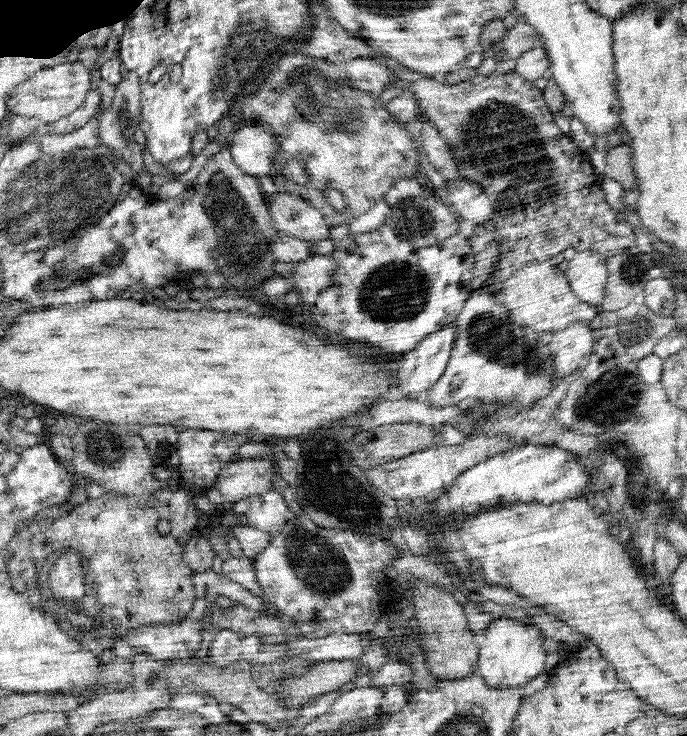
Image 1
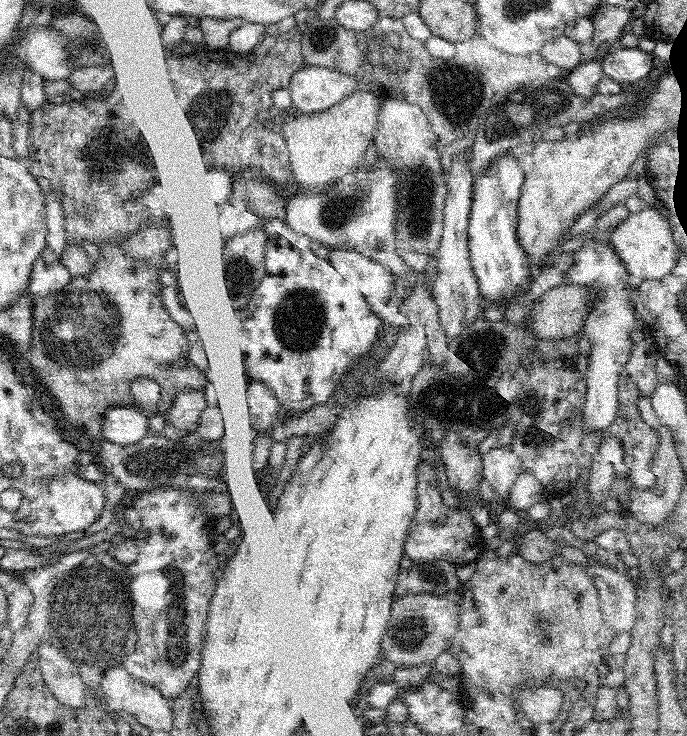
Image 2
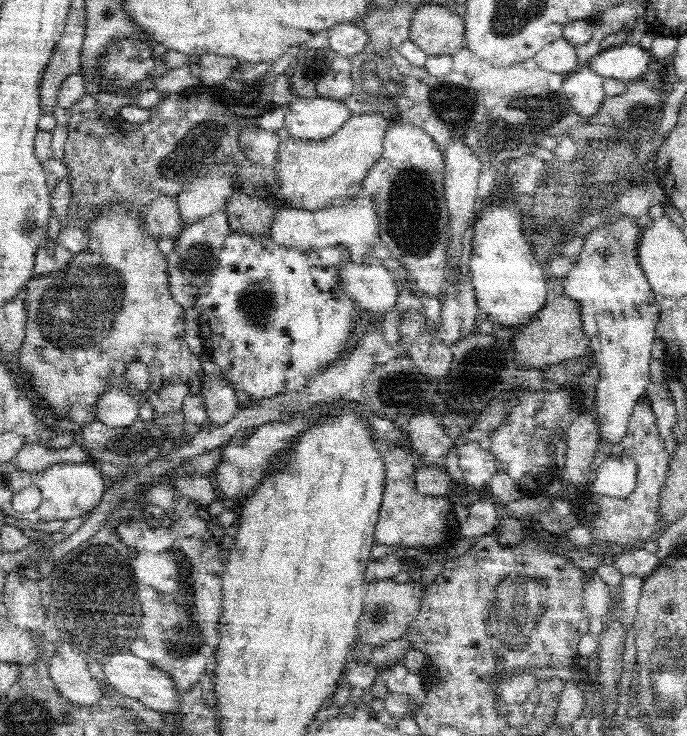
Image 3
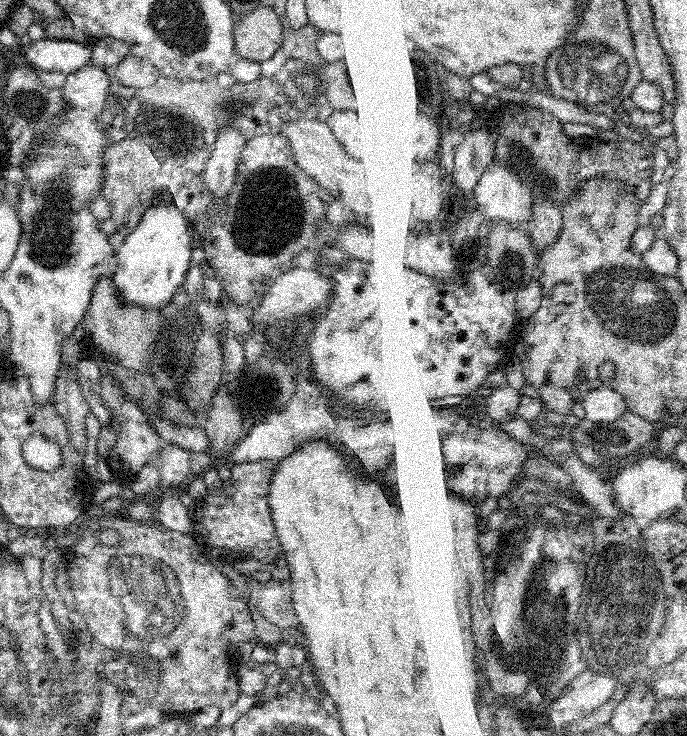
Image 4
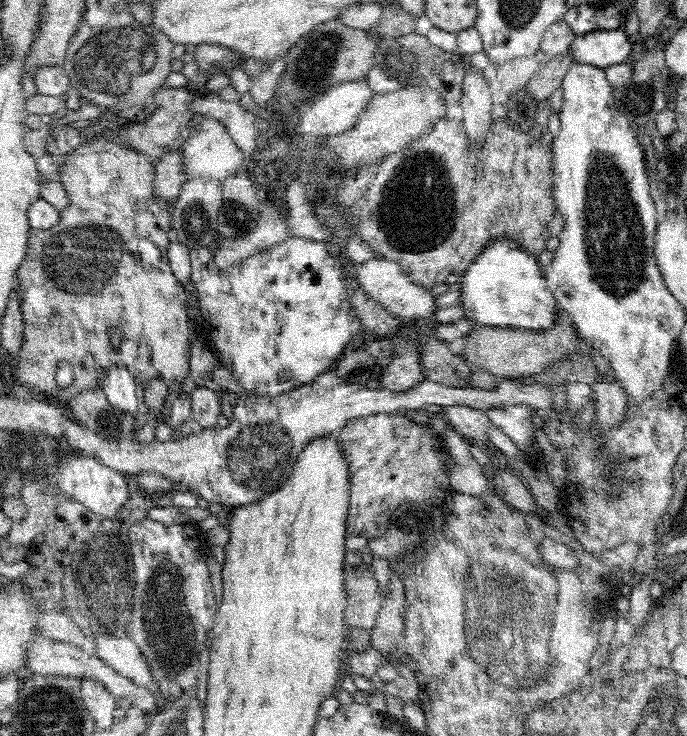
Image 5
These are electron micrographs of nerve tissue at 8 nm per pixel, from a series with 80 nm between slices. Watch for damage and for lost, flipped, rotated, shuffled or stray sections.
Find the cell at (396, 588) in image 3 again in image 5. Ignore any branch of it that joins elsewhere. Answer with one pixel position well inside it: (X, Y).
(364, 591)

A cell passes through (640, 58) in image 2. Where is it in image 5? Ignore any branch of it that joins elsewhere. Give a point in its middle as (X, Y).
(601, 48)

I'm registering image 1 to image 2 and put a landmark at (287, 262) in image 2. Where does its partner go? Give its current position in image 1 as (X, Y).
(450, 262)

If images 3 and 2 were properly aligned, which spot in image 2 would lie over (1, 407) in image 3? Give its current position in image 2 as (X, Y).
(7, 428)

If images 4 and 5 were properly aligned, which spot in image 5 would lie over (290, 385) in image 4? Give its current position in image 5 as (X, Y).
(339, 372)

